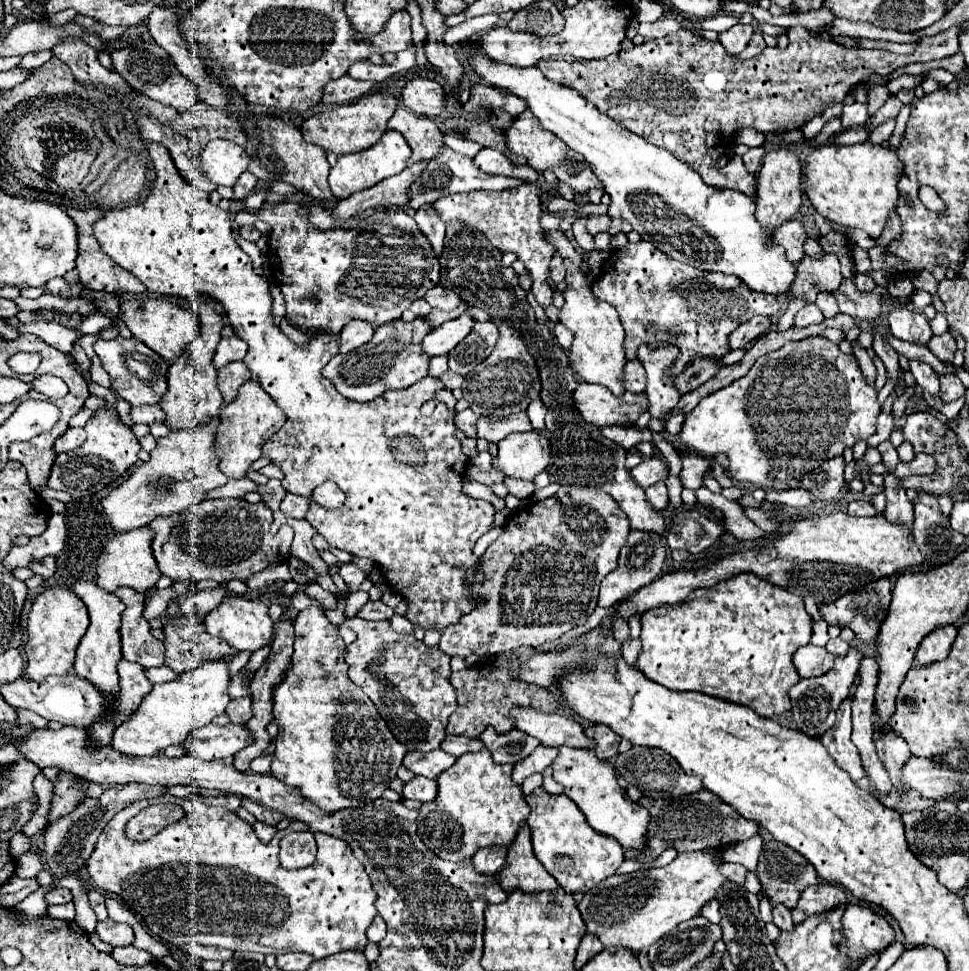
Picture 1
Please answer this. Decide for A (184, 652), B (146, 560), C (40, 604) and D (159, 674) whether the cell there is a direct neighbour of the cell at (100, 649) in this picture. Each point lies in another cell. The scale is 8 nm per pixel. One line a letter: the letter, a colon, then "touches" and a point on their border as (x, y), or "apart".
A: apart
B: touches (103, 588)
C: touches (87, 627)
D: apart

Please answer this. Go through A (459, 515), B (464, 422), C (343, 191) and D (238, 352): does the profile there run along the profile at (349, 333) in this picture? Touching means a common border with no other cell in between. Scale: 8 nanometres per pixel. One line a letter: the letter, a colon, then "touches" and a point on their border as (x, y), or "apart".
A: touches (338, 343)
B: apart
C: apart
D: apart

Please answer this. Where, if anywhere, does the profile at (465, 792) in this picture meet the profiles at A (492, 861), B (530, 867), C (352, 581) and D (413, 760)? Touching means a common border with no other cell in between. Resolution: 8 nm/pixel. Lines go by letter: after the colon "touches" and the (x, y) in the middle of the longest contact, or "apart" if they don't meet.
A: touches (488, 846)
B: touches (516, 834)
C: apart
D: touches (446, 768)

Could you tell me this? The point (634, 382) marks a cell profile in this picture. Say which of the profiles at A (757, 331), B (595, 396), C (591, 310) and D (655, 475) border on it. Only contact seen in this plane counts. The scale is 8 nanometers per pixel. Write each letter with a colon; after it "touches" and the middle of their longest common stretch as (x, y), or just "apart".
A: apart
B: touches (634, 392)
C: touches (623, 376)
D: apart

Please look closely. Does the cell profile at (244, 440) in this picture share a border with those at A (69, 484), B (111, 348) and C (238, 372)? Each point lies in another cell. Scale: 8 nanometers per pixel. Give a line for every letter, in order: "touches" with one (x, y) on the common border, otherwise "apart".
A: apart
B: apart
C: touches (237, 391)

